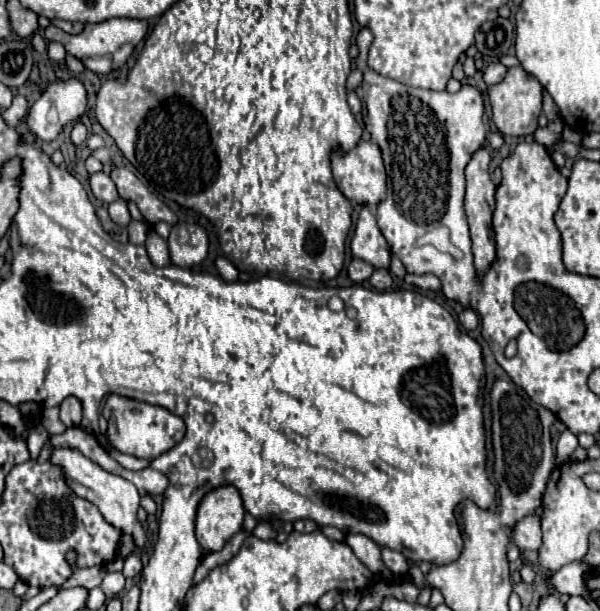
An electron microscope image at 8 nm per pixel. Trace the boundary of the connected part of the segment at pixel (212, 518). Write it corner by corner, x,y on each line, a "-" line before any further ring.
220,486
208,492
196,514
196,540
206,554
222,550
224,542
240,532
244,506
234,486

